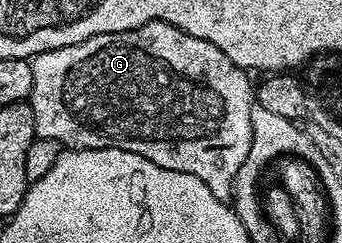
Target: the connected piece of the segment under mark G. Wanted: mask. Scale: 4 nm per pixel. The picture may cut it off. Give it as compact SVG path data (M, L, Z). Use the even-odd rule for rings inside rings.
M154 20L133 30L97 34L80 44L61 46L52 52L39 52L34 56L31 60L33 90L29 103L33 110L36 137L53 139L64 149L129 150L149 158L149 162L157 162L157 166L165 166L165 170L181 170L201 178L215 196L222 197L223 191L232 187L229 178L239 176L237 164L245 162L250 150L249 130L253 130L253 84L251 86L251 80L247 77L250 75L237 67L217 46L213 46L213 42L205 42L205 38L193 38L182 32L177 42L161 46L161 38L155 38L157 28L161 30L163 26L159 26L159 20ZM149 72L157 72L159 76L177 74L179 84L159 90L157 84L153 86L153 82L149 82Z

